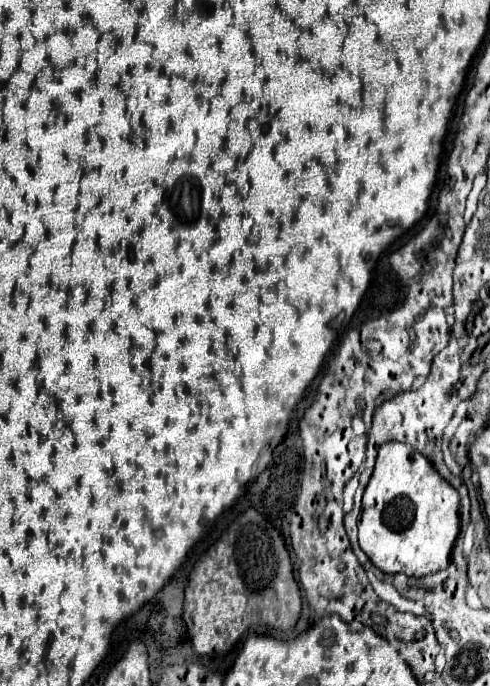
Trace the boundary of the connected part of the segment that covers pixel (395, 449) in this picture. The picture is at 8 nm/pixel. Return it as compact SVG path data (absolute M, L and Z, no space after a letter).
M390 441L378 449L378 459L374 473L366 485L362 499L362 515L358 525L360 547L368 559L384 573L404 573L408 577L424 577L448 567L454 541L460 533L460 495L458 491L444 481L434 465L412 445Z

